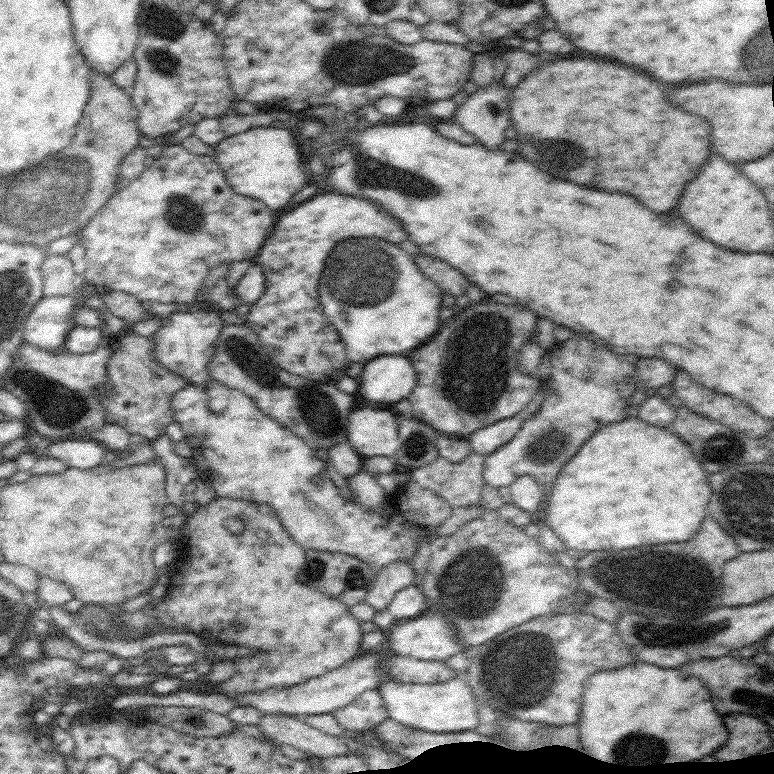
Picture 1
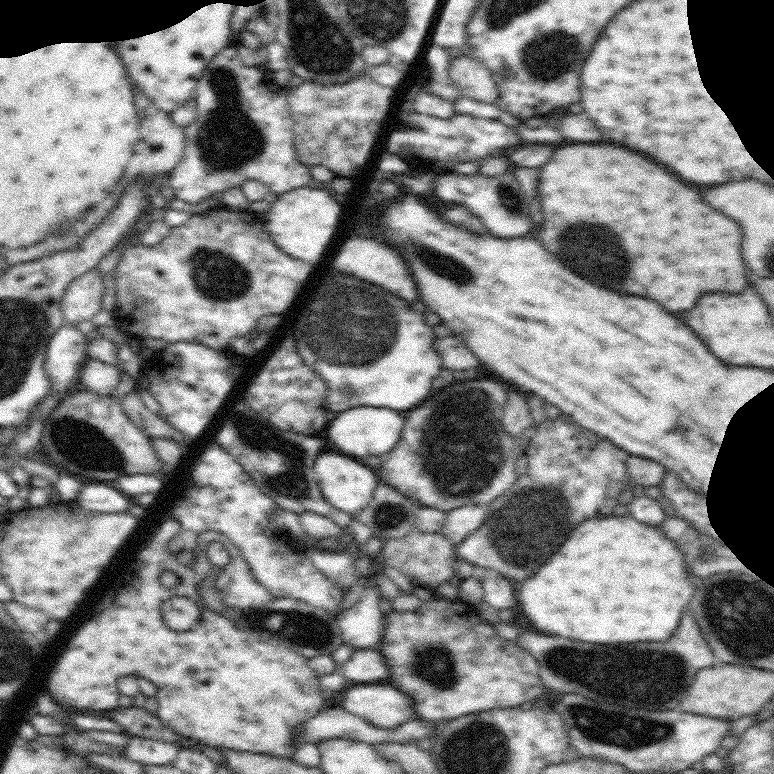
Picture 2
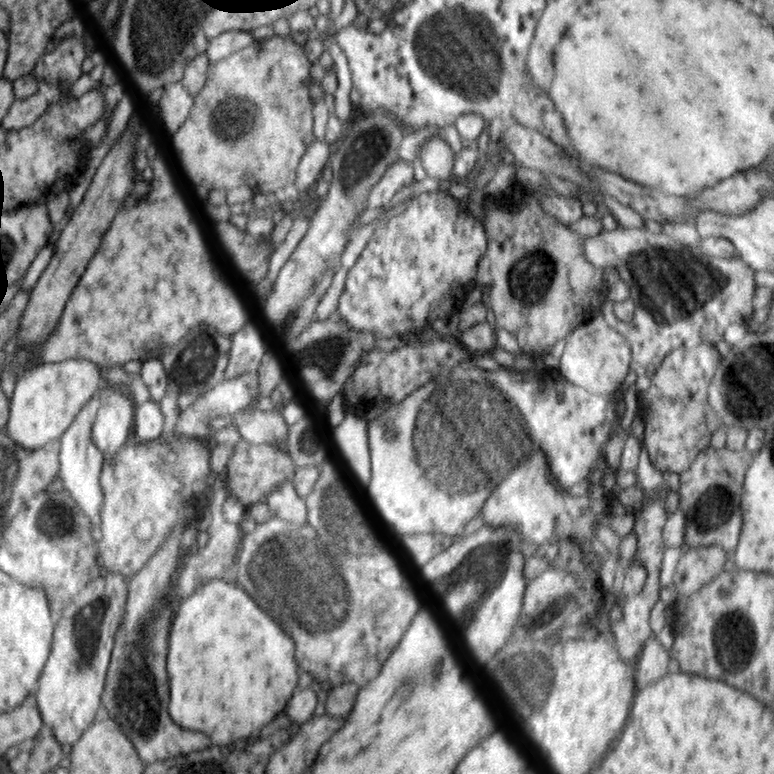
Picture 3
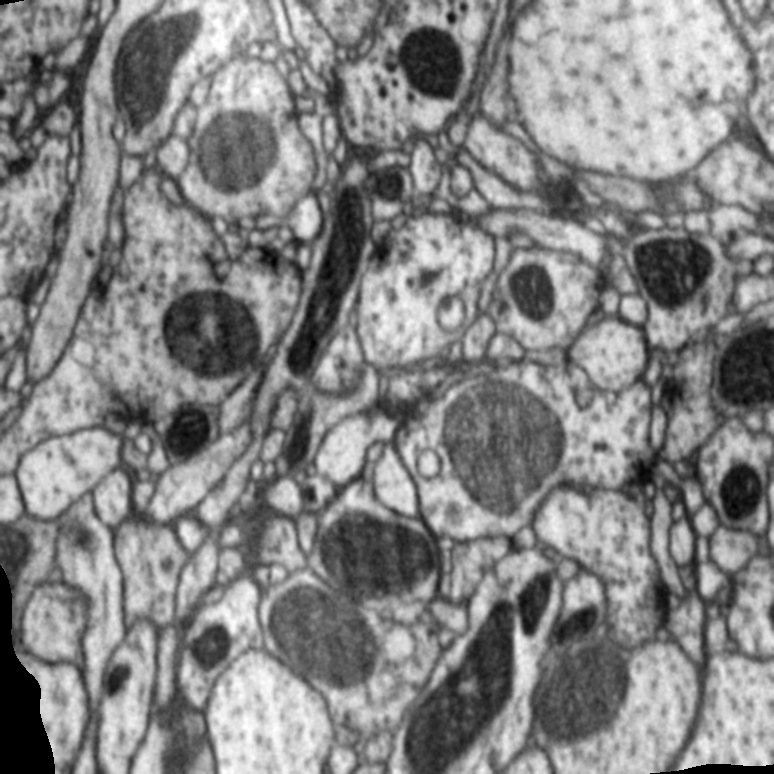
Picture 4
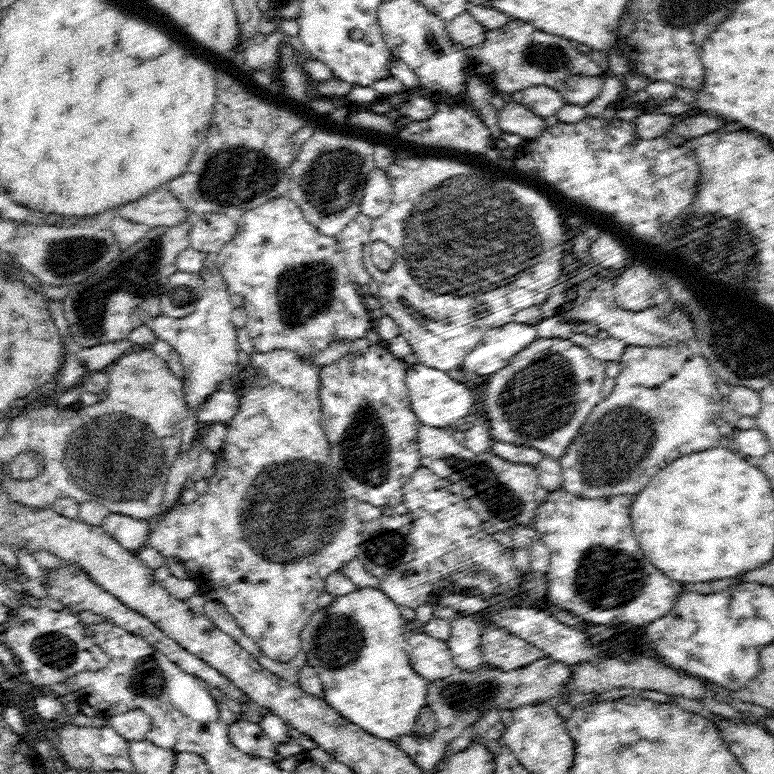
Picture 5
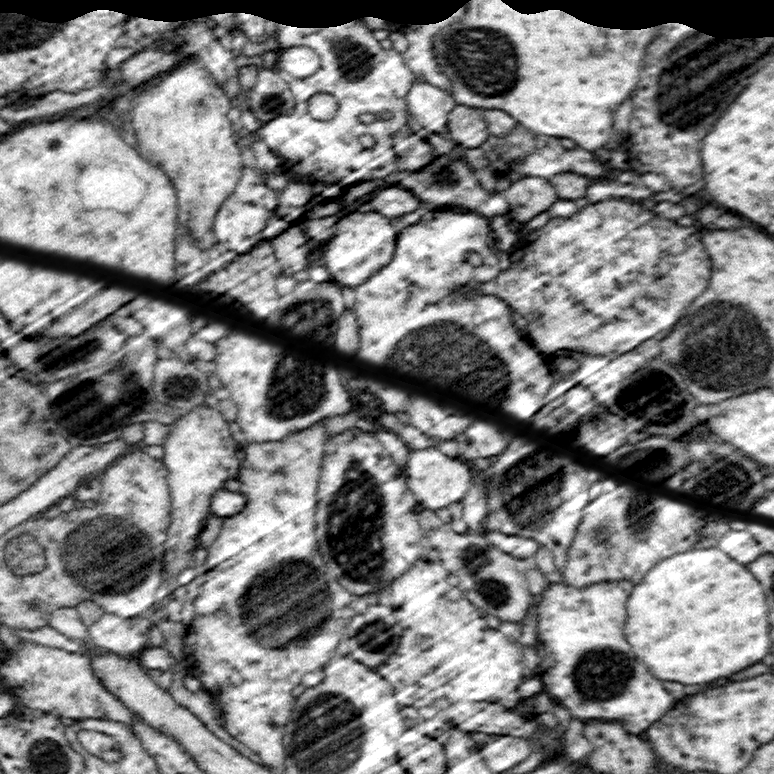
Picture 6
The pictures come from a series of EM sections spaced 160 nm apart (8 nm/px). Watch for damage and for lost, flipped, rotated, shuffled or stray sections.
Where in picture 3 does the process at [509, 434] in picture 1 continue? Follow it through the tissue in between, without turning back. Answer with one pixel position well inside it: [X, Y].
[283, 504]

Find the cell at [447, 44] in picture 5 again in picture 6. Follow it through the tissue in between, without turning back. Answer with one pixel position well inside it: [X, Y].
[414, 153]

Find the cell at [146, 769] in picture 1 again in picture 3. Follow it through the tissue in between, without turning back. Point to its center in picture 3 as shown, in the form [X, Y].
[10, 168]

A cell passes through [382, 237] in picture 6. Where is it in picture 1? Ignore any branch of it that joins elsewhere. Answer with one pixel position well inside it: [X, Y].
[265, 163]

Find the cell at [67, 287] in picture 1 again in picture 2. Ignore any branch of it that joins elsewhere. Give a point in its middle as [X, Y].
[82, 301]

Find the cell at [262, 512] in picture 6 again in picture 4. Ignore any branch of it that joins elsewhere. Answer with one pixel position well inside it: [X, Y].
[164, 333]

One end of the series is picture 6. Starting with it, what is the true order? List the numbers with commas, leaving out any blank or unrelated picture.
6, 5, 4, 3, 2, 1

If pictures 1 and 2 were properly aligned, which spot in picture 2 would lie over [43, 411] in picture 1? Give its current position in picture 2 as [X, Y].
[52, 447]

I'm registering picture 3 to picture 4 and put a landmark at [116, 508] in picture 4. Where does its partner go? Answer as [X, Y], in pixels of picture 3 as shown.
[113, 433]

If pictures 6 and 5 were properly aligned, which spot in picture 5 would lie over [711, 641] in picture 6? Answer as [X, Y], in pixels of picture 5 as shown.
[721, 539]

